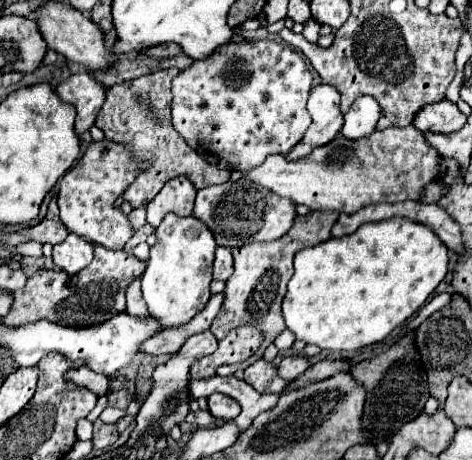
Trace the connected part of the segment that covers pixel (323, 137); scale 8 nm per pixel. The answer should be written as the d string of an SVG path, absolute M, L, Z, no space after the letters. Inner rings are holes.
M324 83L316 85L308 97L308 113L312 117L312 123L304 139L298 145L294 145L292 151L286 155L290 161L302 159L314 147L330 143L334 135L342 129L344 121L342 121L342 111L340 111L338 89Z

